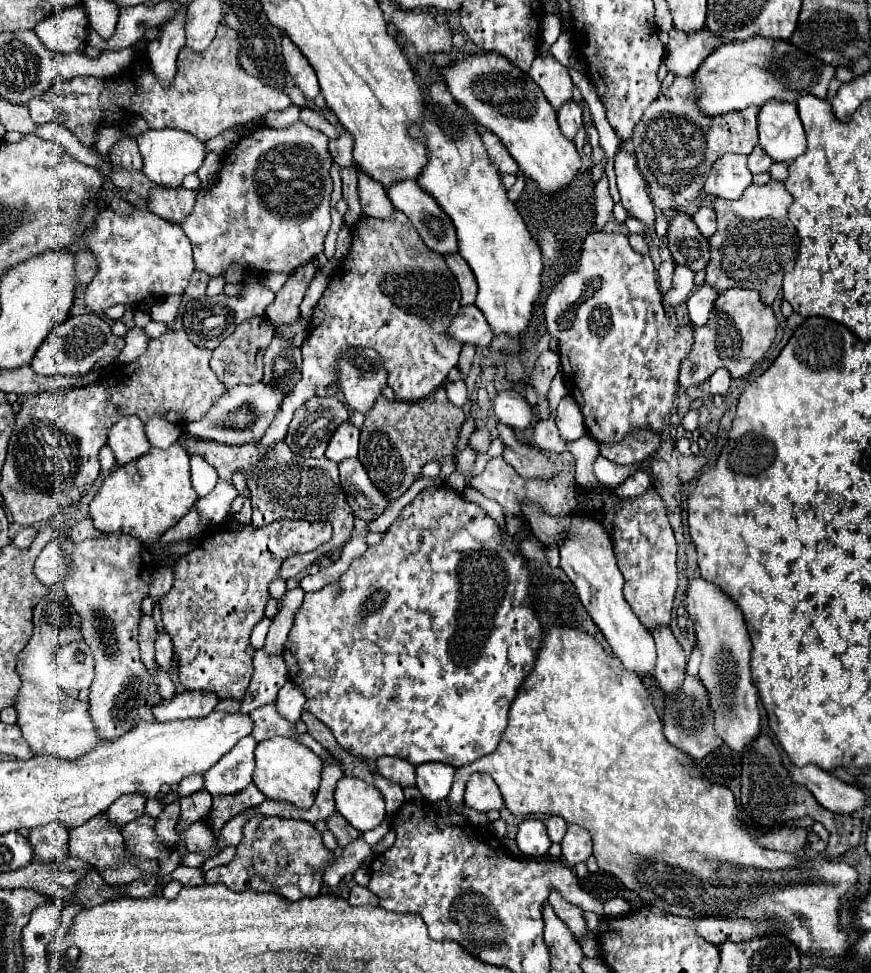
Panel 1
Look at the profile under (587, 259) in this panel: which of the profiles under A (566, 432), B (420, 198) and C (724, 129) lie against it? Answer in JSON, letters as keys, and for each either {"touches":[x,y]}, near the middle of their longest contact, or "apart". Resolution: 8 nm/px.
{"A":{"touches":[580,411]},"B":"apart","C":"apart"}

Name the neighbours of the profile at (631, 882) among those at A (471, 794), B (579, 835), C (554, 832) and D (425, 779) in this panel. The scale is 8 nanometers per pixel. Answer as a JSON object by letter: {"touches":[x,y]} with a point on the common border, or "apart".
{"A":{"touches":[492,779]},"B":{"touches":[586,831]},"C":{"touches":[561,816]},"D":{"touches":[451,784]}}

